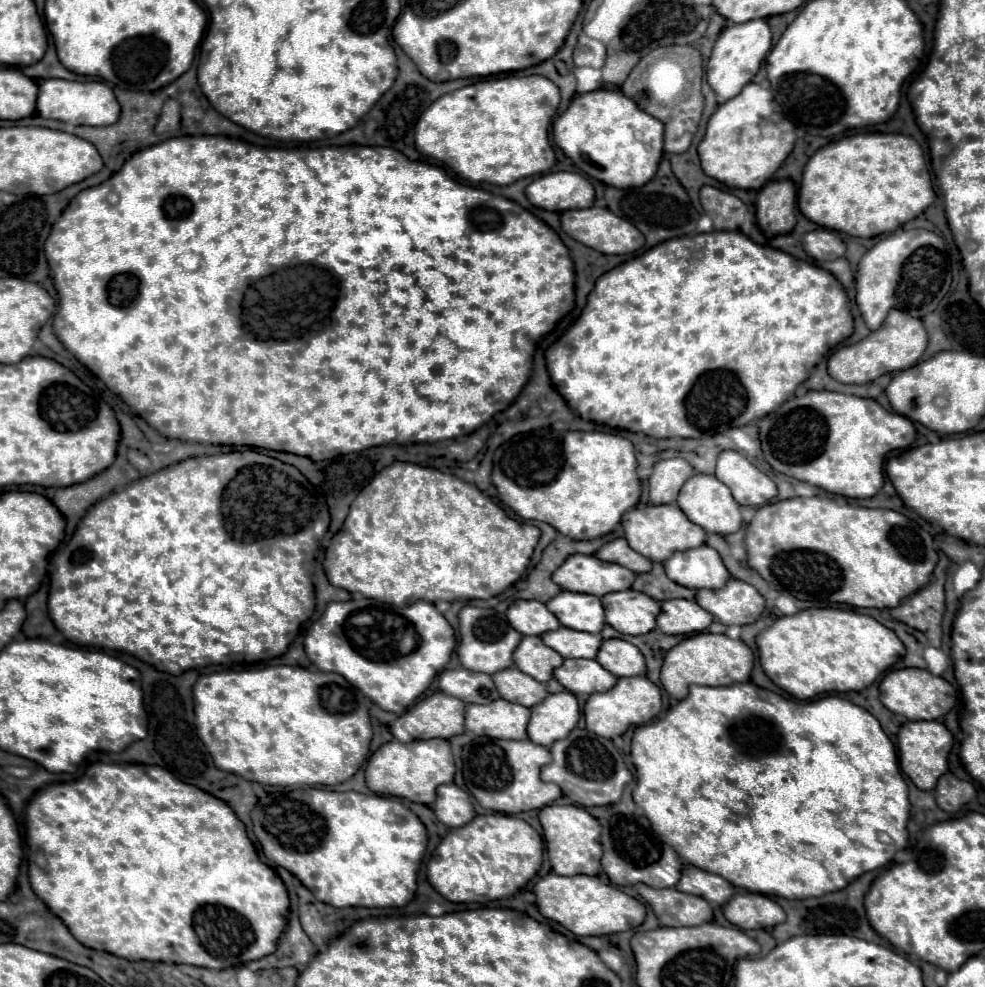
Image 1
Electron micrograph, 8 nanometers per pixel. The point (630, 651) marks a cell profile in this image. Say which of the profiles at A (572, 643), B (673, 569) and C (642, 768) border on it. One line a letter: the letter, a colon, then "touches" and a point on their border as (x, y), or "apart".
A: touches (598, 648)
B: apart
C: apart

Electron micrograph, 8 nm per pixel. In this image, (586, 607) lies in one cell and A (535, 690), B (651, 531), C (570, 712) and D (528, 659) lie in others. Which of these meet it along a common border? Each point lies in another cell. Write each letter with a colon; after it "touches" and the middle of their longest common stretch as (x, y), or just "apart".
A: apart
B: apart
C: apart
D: apart

